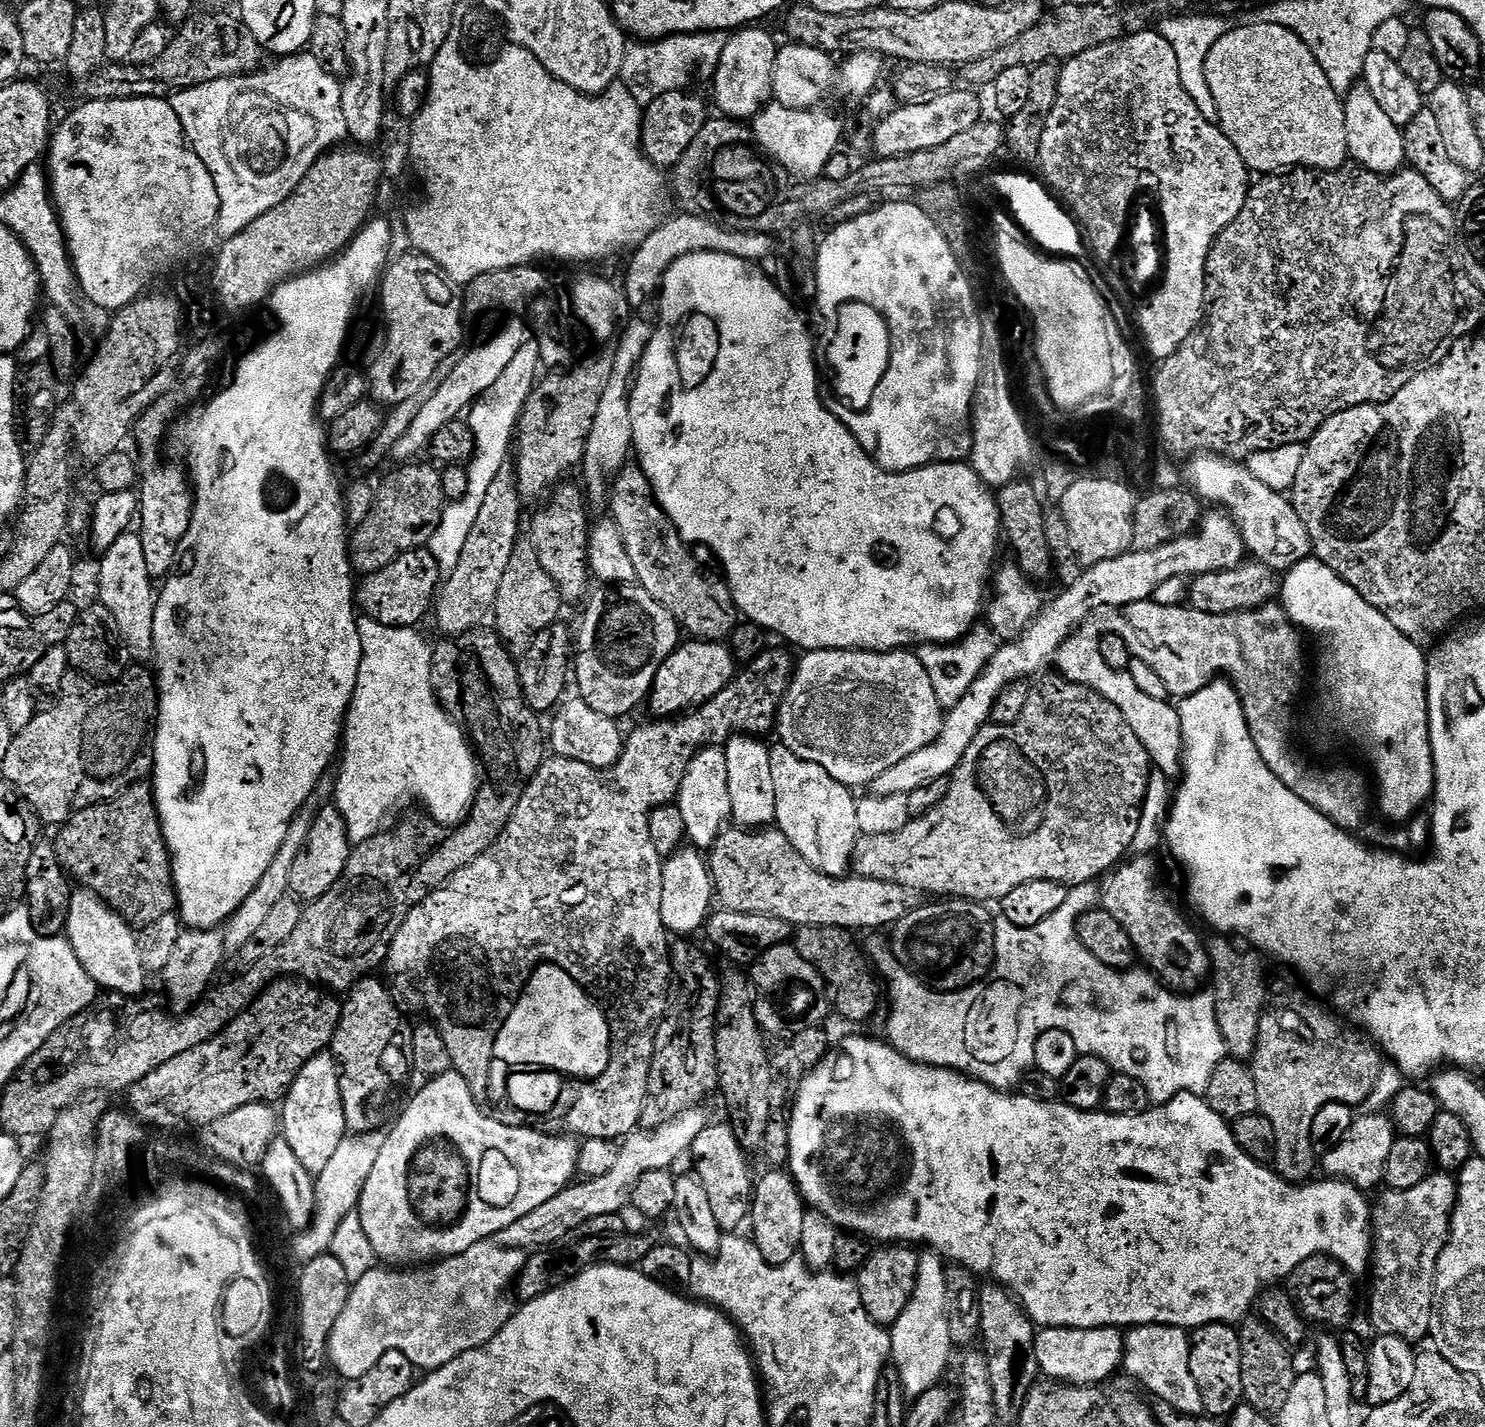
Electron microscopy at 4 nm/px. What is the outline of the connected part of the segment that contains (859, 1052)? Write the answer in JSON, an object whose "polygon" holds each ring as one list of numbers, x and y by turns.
{"polygon":[[848,1036,841,1042,840,1049,835,1052,836,1049,825,1056,823,1060,818,1061,815,1068,803,1073,804,1081,796,1088,796,1101,790,1104,790,1115,786,1120,789,1134,789,1160,786,1168,795,1183,796,1189,803,1196,805,1205,809,1209,816,1209,821,1212,835,1228,848,1234,855,1234,868,1242,877,1240,875,1243,880,1246,896,1246,899,1244,921,1246,920,1244,928,1244,924,1246,927,1246,945,1261,968,1268,977,1277,991,1278,995,1283,1003,1284,1020,1301,1020,1305,1028,1312,1028,1317,1031,1318,1033,1324,1040,1328,1119,1328,1128,1330,1135,1325,1165,1324,1168,1327,1195,1330,1207,1324,1235,1325,1251,1313,1248,1312,1251,1308,1253,1311,1254,1305,1259,1301,1260,1293,1264,1291,1266,1286,1287,1281,1296,1267,1302,1262,1306,1262,1306,1258,1330,1256,1356,1278,1360,1278,1363,1272,1365,1275,1369,1271,1372,1262,1374,1237,1372,1234,1373,1205,1370,1200,1364,1197,1367,1195,1361,1189,1352,1184,1347,1184,1344,1180,1331,1178,1316,1178,1311,1182,1298,1185,1289,1184,1287,1180,1277,1176,1267,1163,1260,1163,1247,1156,1235,1140,1235,1134,1230,1127,1229,1121,1219,1116,1208,1105,1207,1099,1196,1096,1192,1092,1178,1094,1169,1104,1157,1104,1137,1116,1114,1116,1112,1113,1103,1110,1083,1112,1063,1102,1044,1101,1035,1096,1017,1094,1012,1090,992,1088,989,1084,984,1084,980,1080,973,1080,965,1073,955,1072,952,1068,935,1068,929,1064,920,1064,917,1060,911,1060,909,1056,904,1056,884,1038,875,1040,872,1036]]}

